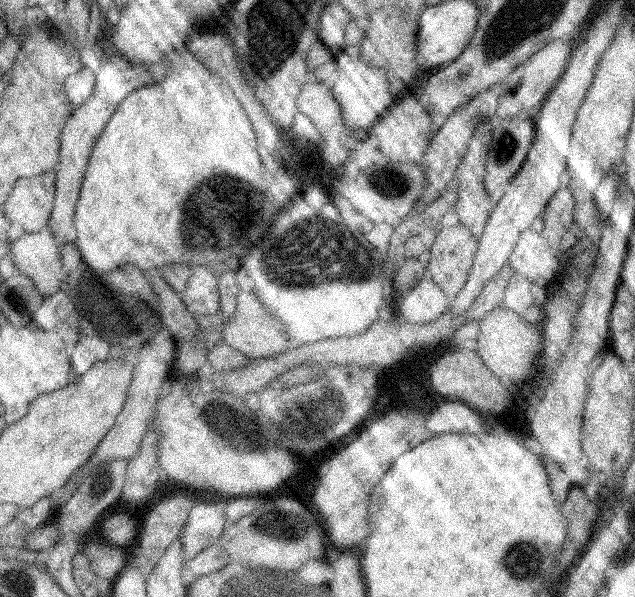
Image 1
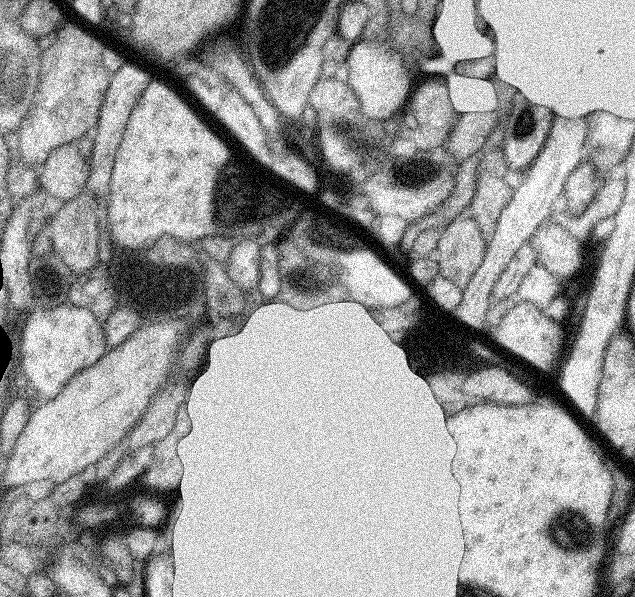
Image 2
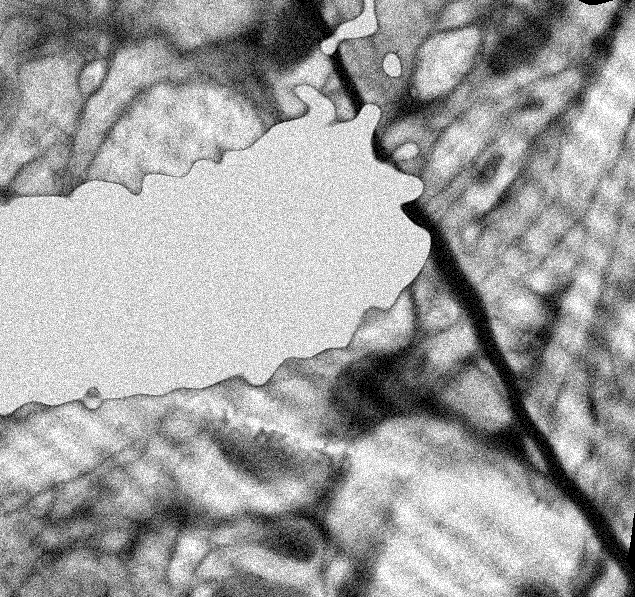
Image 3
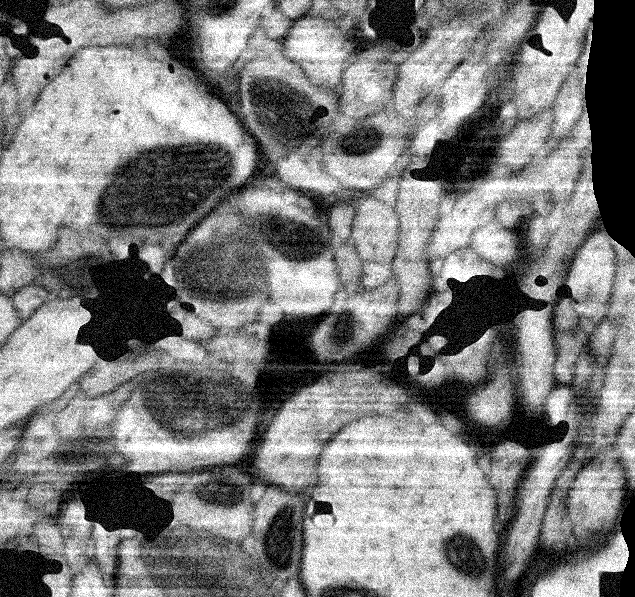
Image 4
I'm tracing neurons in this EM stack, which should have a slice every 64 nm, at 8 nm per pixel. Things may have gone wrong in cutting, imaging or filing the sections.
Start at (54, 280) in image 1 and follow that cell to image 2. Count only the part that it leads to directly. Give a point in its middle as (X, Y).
(73, 229)

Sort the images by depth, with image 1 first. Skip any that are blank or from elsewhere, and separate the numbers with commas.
1, 2, 3, 4

